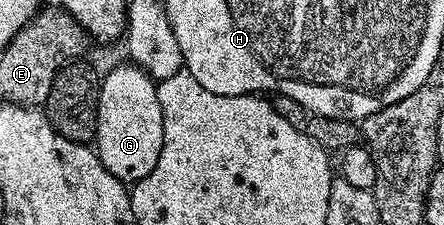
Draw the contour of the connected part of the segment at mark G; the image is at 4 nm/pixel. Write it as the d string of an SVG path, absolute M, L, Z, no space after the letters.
M127 65L103 75L97 102L95 150L107 173L126 185L138 183L143 177L147 177L147 173L151 173L151 169L155 169L155 164L159 162L159 153L163 153L163 109L159 105L157 83L143 68Z

